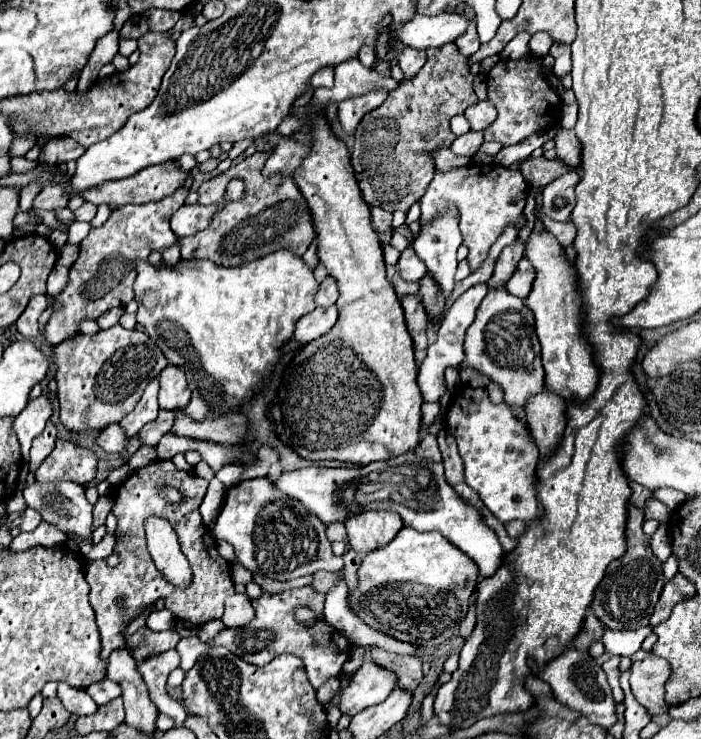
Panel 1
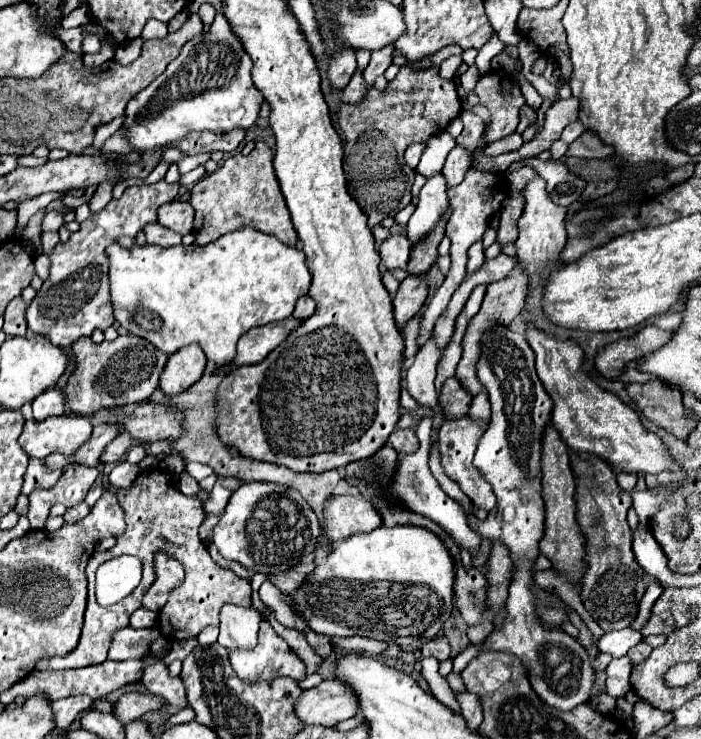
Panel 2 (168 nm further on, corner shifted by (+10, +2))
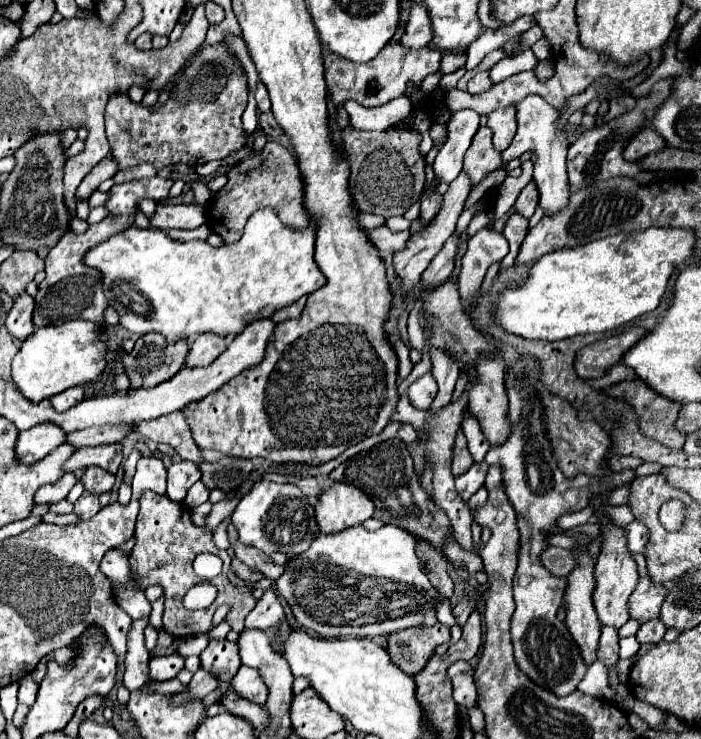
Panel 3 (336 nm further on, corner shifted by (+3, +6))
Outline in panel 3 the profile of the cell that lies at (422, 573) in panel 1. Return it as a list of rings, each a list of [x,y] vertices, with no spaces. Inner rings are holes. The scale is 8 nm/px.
[[[383,525],[377,531],[349,527],[335,535],[317,535],[305,553],[291,557],[285,573],[277,579],[277,593],[291,605],[301,627],[327,639],[363,639],[391,635],[391,631],[401,631],[403,627],[431,627],[431,623],[437,623],[435,613],[443,597],[429,583],[415,547],[417,537],[395,525]]]

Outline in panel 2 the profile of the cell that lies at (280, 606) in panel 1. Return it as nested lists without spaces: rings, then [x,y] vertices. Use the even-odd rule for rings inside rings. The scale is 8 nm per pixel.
[[[268,621],[260,623],[258,645],[252,651],[230,651],[230,663],[242,681],[270,681],[276,677],[304,679],[306,665],[276,635]]]

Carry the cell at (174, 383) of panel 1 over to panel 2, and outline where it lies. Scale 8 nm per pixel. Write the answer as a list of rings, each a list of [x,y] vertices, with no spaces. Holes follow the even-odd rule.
[[[192,343],[192,345],[182,347],[168,359],[164,373],[160,377],[160,389],[168,397],[190,389],[202,377],[206,363],[208,359],[204,351],[200,349],[200,345]]]

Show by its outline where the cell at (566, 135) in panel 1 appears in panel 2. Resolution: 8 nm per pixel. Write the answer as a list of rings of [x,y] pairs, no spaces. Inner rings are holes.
[[[586,131],[584,135],[580,135],[574,143],[570,143],[568,147],[568,155],[572,157],[580,157],[580,159],[610,159],[614,153],[614,149],[604,143],[596,133]]]

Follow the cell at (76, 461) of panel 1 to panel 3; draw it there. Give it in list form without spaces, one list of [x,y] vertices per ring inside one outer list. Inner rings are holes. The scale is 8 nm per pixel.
[[[87,467],[85,471],[83,471],[83,475],[81,475],[81,479],[79,479],[81,483],[83,483],[83,487],[87,489],[87,491],[91,491],[91,493],[105,493],[105,491],[109,491],[111,487],[113,487],[113,483],[115,483],[115,475],[113,473],[109,473],[109,471],[103,471],[101,467]]]

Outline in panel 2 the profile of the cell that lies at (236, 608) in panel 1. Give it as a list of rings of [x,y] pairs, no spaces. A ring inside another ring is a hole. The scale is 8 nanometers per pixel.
[[[224,607],[220,611],[220,637],[218,643],[226,649],[254,649],[258,635],[260,615],[254,609]]]

